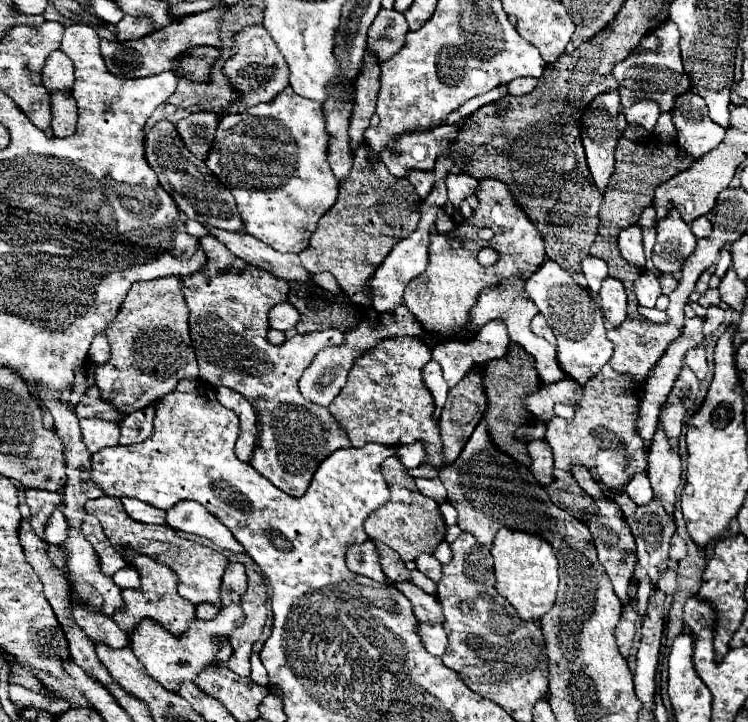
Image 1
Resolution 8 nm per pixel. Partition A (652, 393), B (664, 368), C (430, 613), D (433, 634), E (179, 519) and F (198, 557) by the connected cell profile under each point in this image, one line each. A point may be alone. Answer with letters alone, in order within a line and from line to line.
A B
C
D
E
F

